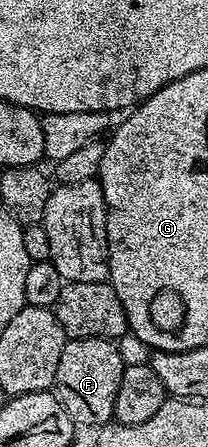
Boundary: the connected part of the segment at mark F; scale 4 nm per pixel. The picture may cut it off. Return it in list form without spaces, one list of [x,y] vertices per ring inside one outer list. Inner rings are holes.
[[[67,339],[64,353],[60,353],[60,365],[56,365],[56,377],[52,388],[60,405],[70,420],[79,428],[102,429],[114,418],[116,393],[120,389],[120,377],[128,366],[118,352],[119,344],[113,339]]]

